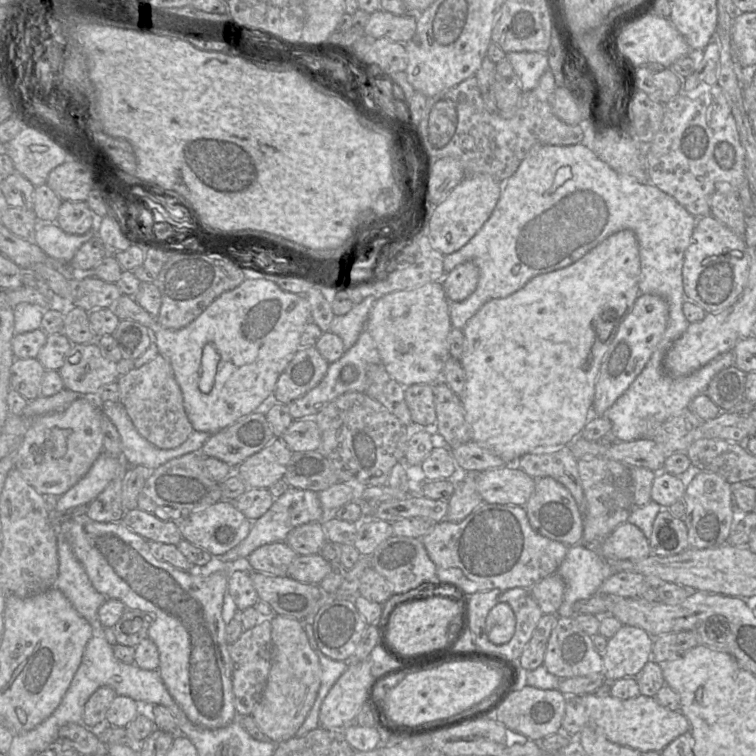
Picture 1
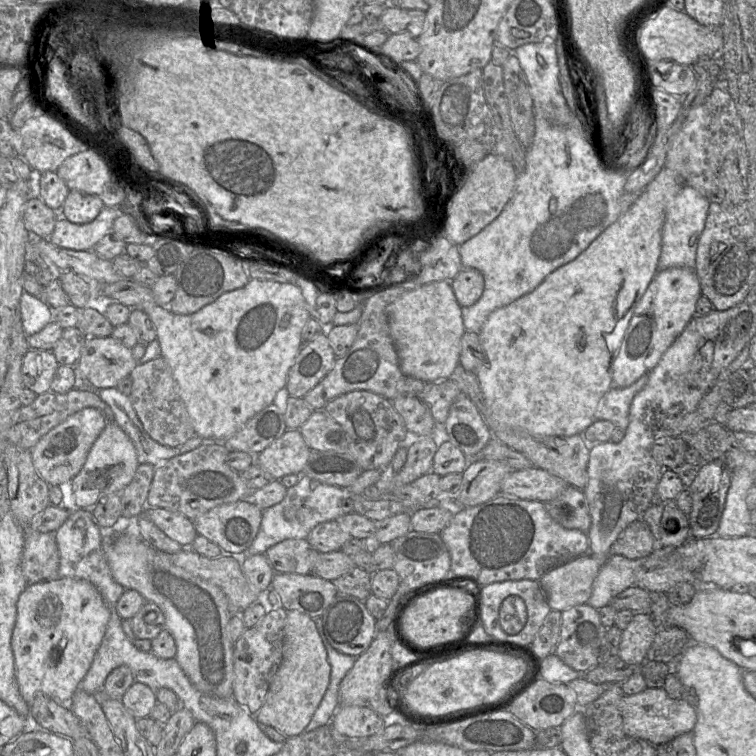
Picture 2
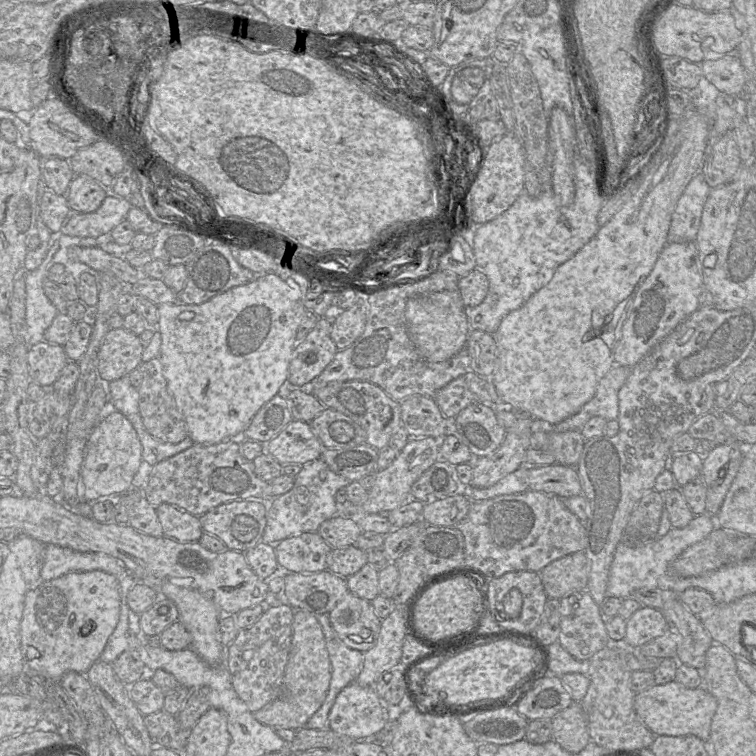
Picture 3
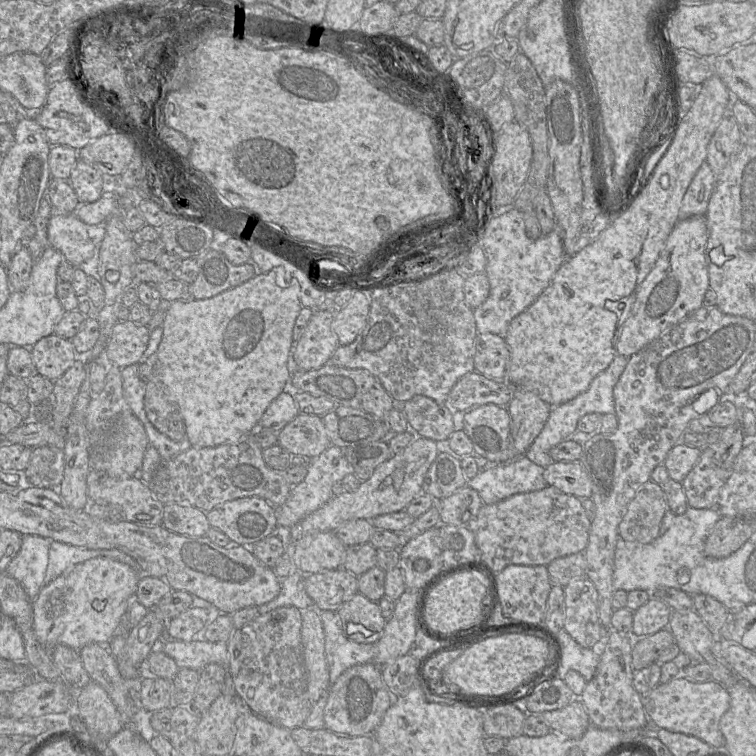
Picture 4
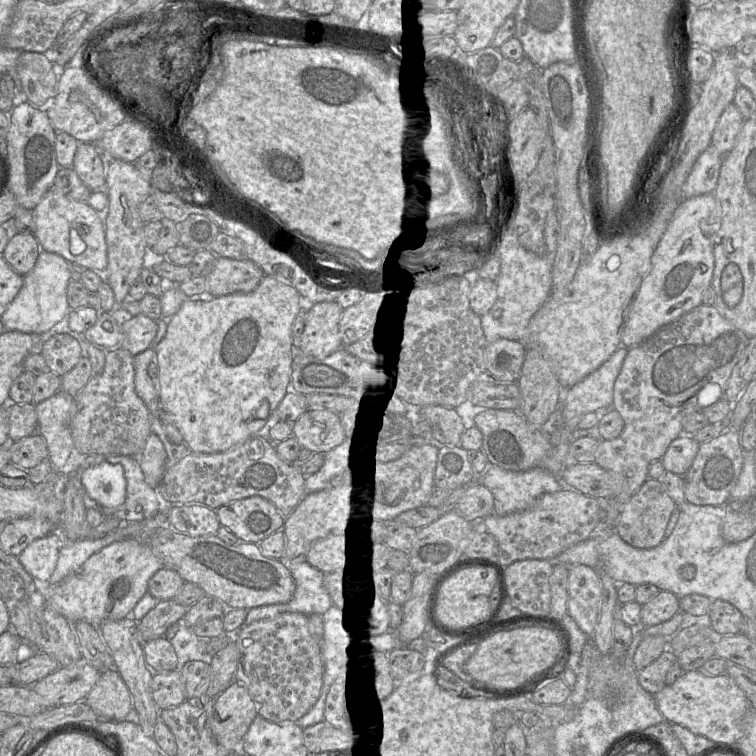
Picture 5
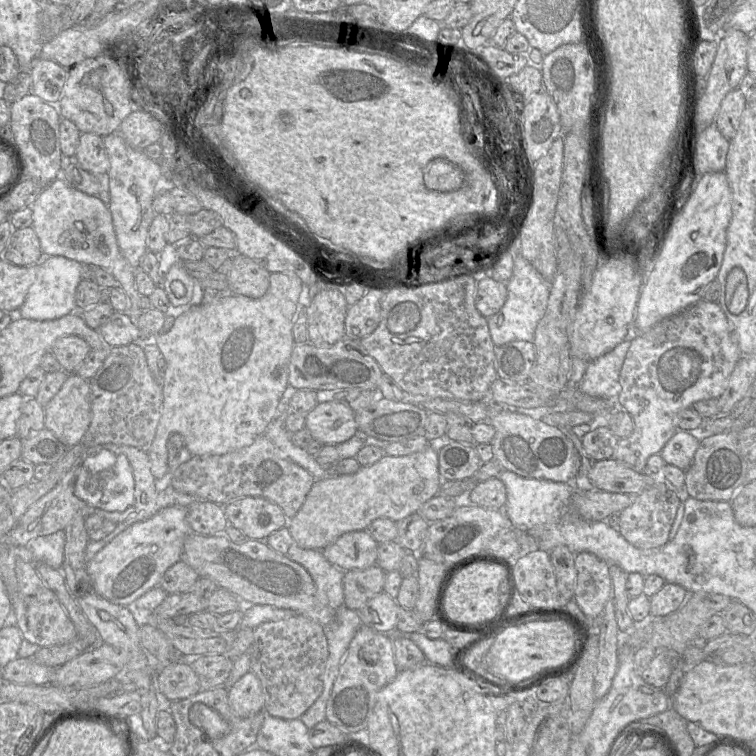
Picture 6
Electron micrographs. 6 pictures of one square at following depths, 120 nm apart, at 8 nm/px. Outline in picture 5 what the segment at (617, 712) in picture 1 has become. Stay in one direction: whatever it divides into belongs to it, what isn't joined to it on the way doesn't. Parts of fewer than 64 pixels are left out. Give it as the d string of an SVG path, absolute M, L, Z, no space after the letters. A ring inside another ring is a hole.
M699 670L683 672L673 684L666 685L655 695L655 702L666 722L681 725L694 734L714 741L712 744L721 745L739 743L746 732L747 717L752 712L746 694L728 674L706 676Z

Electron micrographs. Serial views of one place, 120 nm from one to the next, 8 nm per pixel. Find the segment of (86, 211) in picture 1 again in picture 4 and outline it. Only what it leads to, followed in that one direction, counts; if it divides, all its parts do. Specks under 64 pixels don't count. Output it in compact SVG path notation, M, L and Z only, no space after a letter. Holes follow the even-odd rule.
M78 159L68 181L80 204L95 202L103 193L104 174L83 160Z

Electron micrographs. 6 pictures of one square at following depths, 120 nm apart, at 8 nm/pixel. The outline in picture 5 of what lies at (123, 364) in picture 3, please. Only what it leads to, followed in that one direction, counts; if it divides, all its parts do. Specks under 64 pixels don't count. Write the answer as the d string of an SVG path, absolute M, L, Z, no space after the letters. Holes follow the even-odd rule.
M139 314L121 325L124 339L121 348L135 356L148 349L158 331L158 322Z

